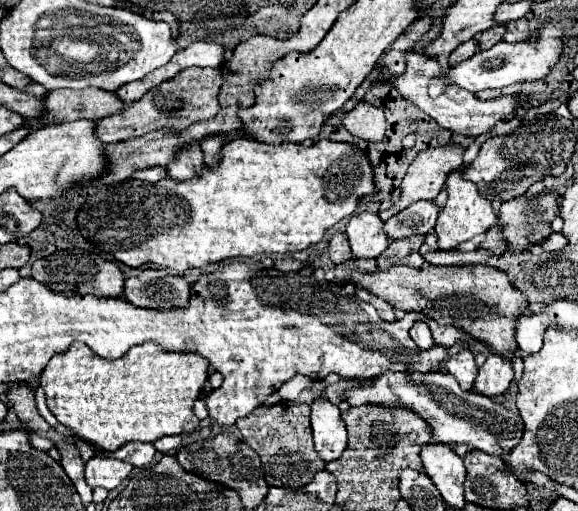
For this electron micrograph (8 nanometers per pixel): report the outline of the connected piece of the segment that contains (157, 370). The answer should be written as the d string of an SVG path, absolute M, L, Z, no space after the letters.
M74 342L70 348L46 364L40 374L40 386L46 394L46 404L60 424L64 424L72 434L100 450L114 452L120 446L140 440L154 442L162 436L190 434L198 428L198 420L192 414L192 404L198 398L204 382L208 380L208 360L198 354L188 352L166 352L154 344L134 346L126 356L118 360L106 360L94 354L86 344Z

